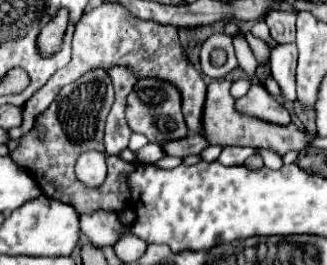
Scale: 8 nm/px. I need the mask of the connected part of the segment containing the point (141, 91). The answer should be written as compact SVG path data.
M141 79L135 83L135 89L127 97L125 107L127 125L135 133L143 133L151 143L167 141L167 139L181 139L187 137L187 125L181 115L181 95L175 85L159 81L159 79Z

